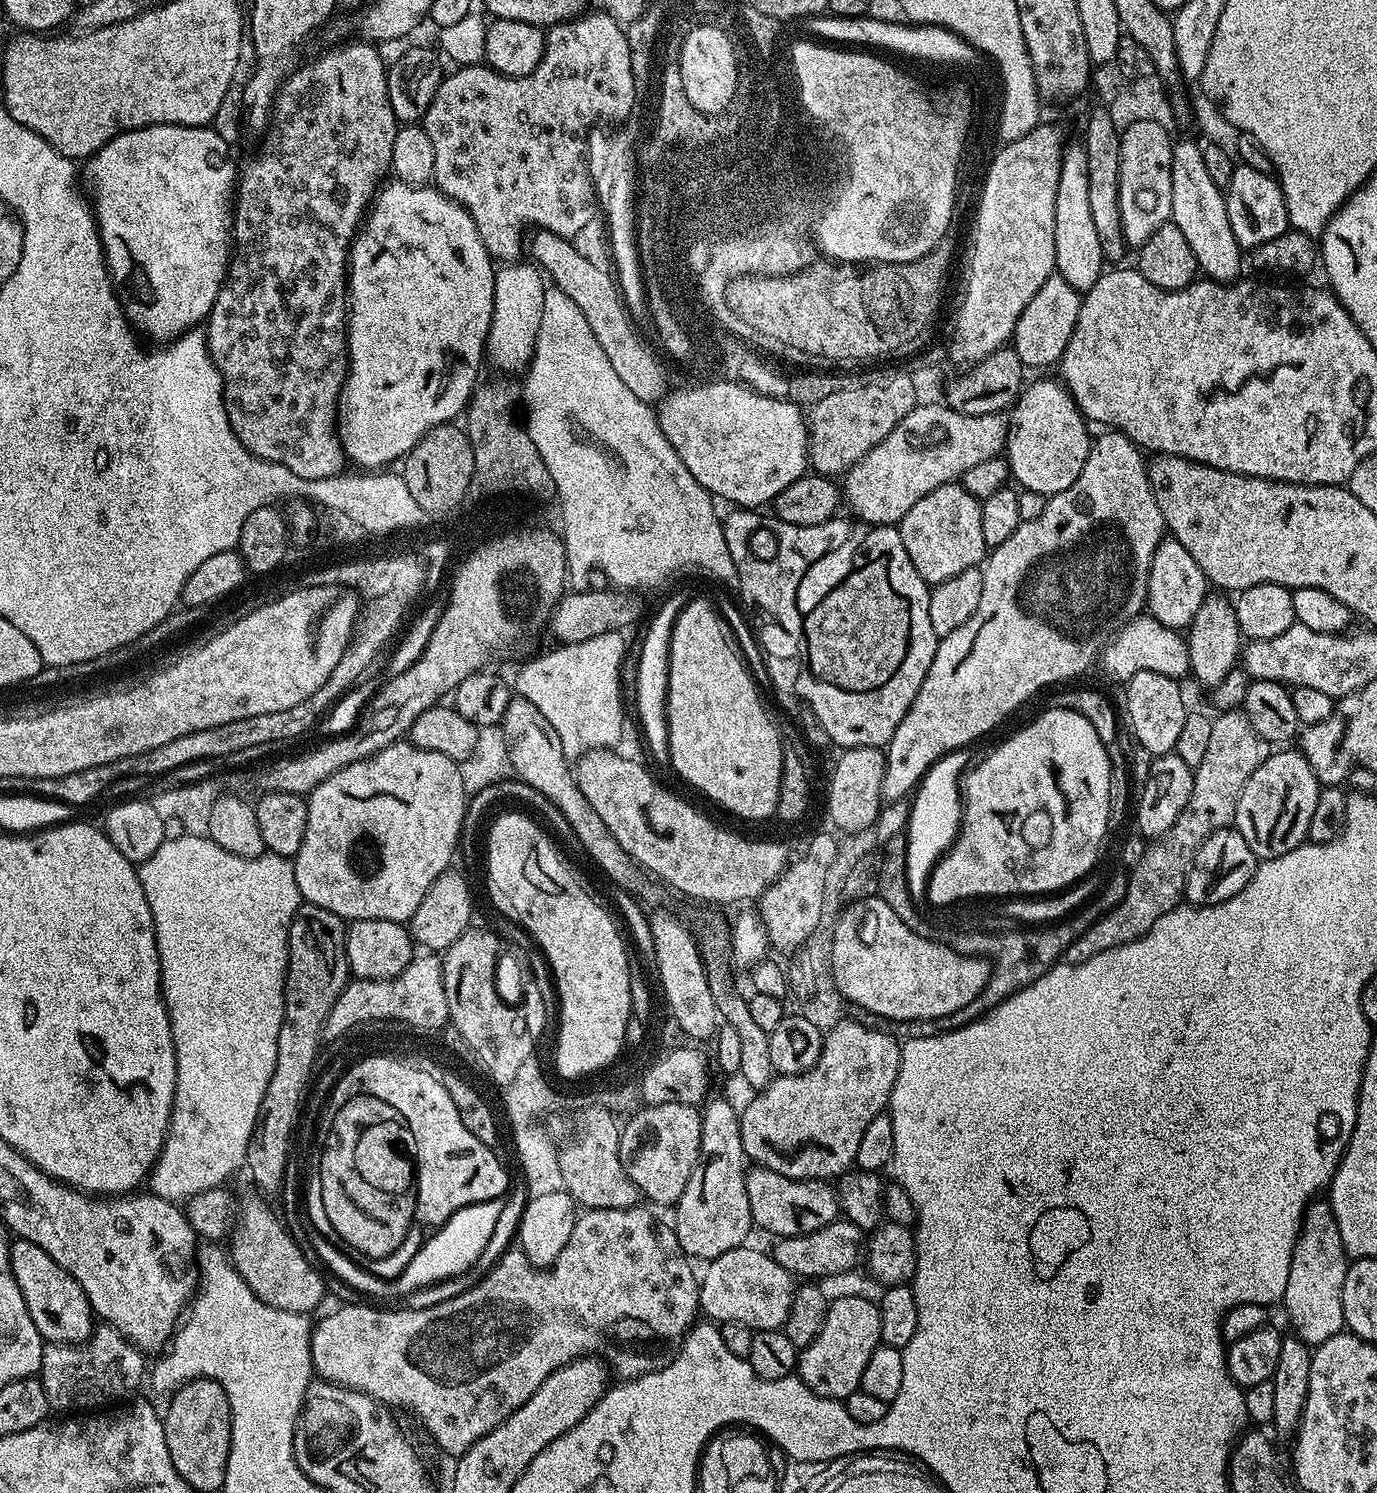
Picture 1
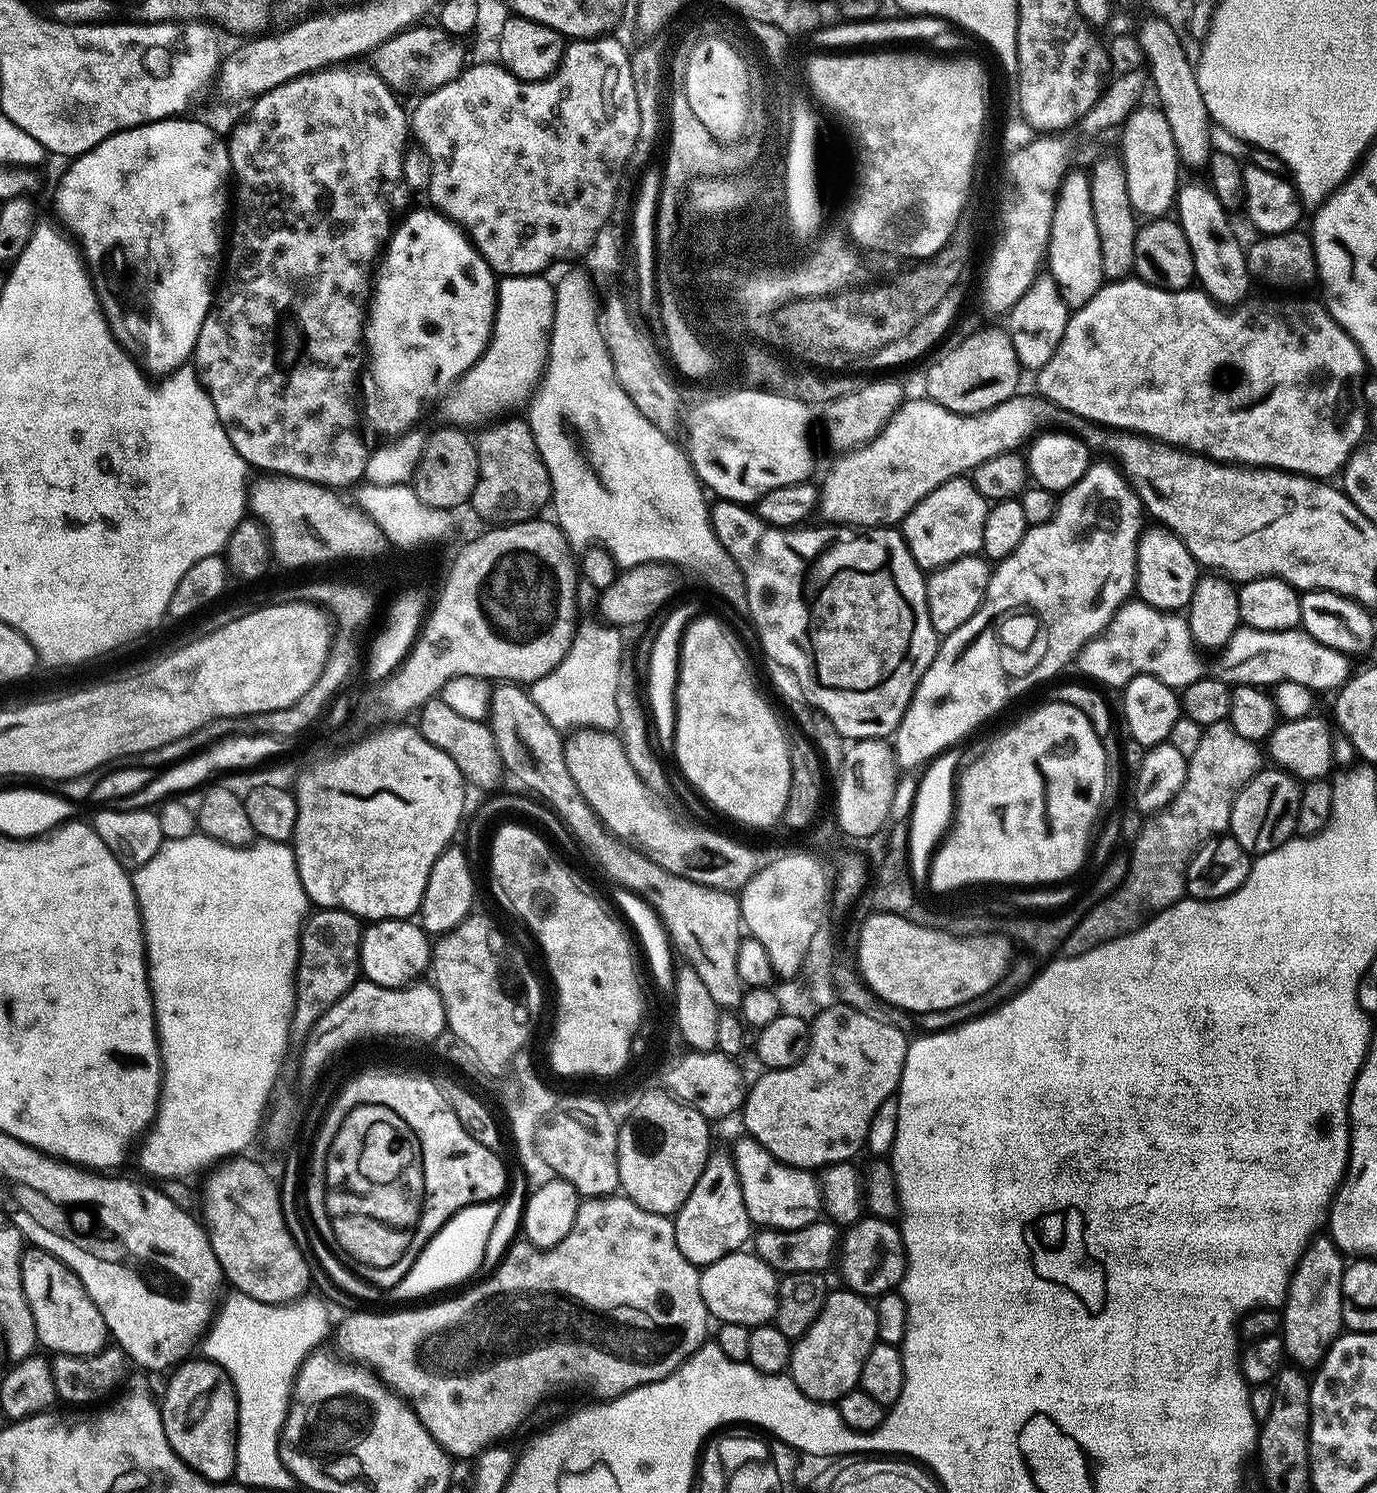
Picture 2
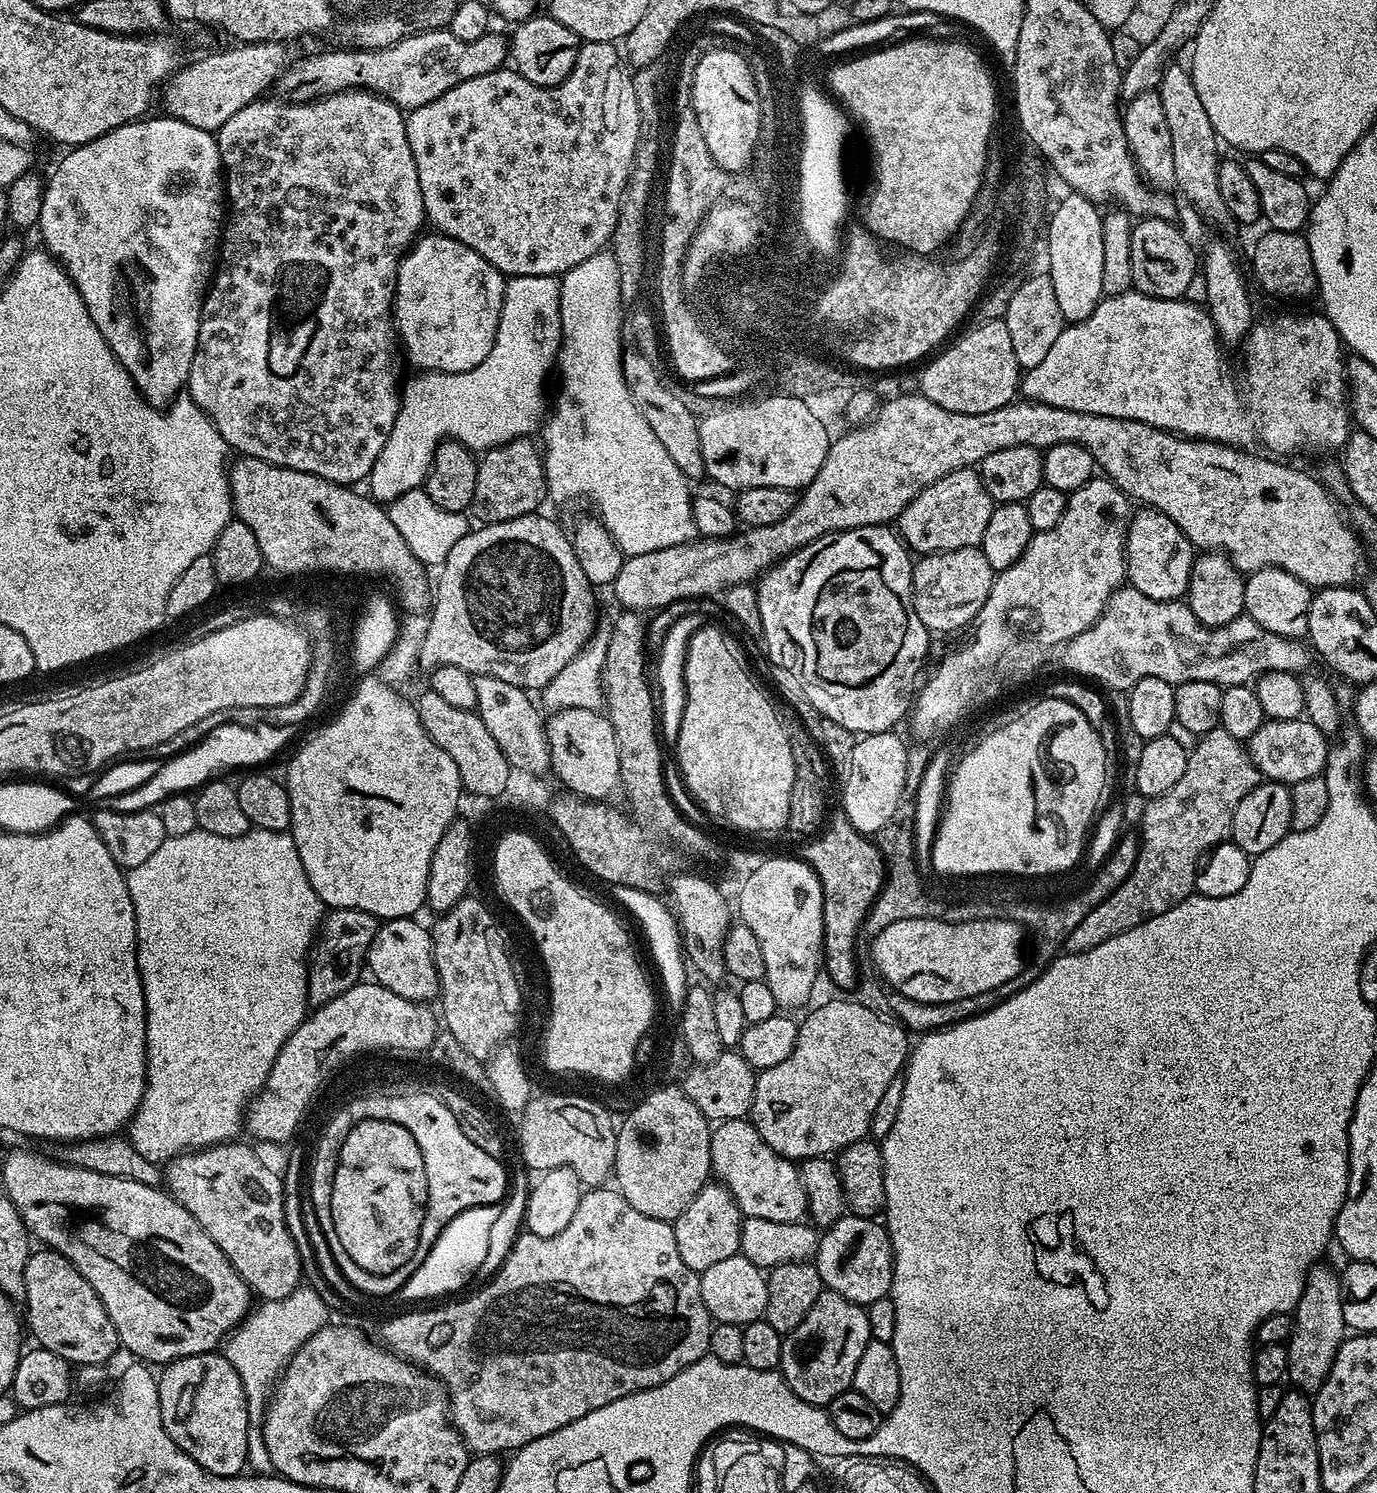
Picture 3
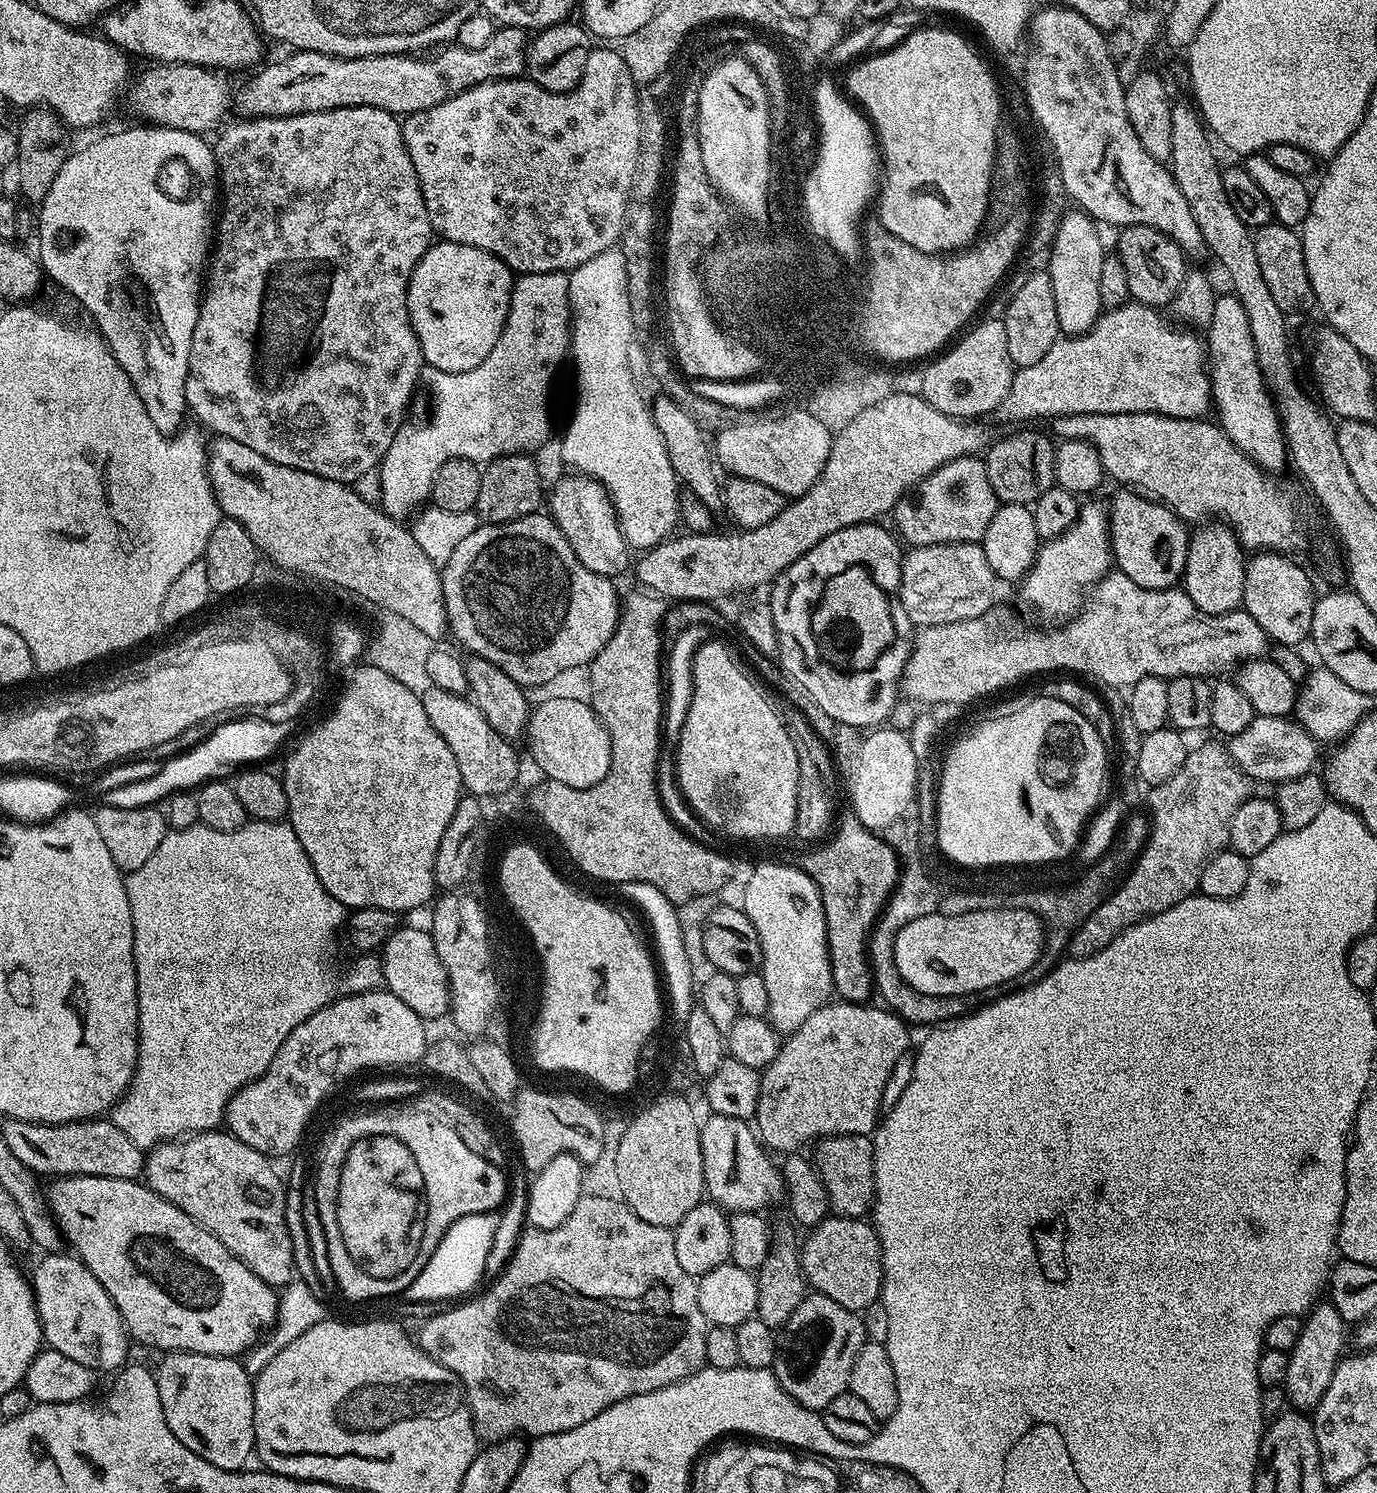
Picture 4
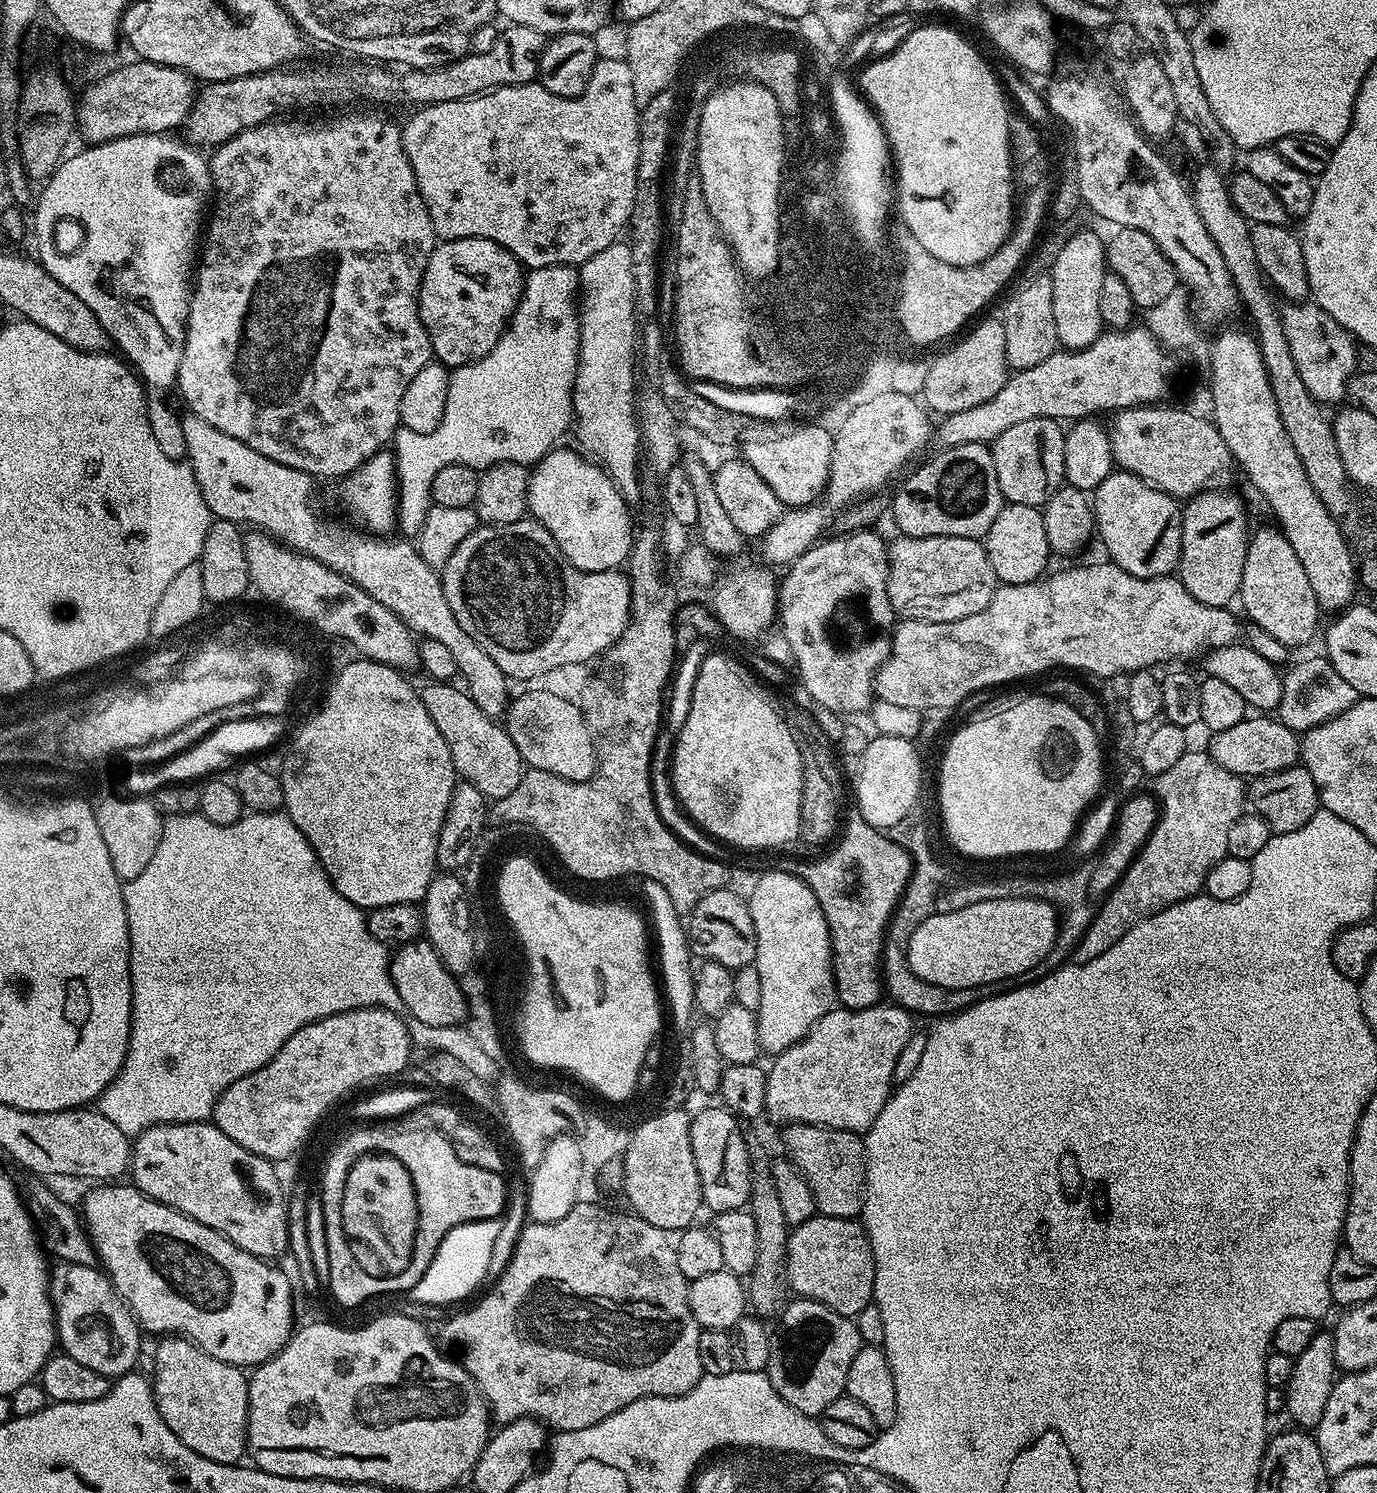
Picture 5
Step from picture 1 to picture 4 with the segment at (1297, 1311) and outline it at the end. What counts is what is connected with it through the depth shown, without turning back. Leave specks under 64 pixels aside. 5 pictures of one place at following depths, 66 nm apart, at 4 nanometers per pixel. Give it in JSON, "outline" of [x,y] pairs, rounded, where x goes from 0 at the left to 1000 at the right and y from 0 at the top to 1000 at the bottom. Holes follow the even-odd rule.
{"outline":[[[959,872],[946,882],[946,894],[943,894],[943,899],[935,906],[934,923],[931,928],[935,940],[941,944],[955,944],[957,939],[960,939],[960,934],[963,934],[963,928],[966,928],[966,923],[969,923],[969,918],[973,914],[976,903],[976,891],[977,887],[967,872]]]}

